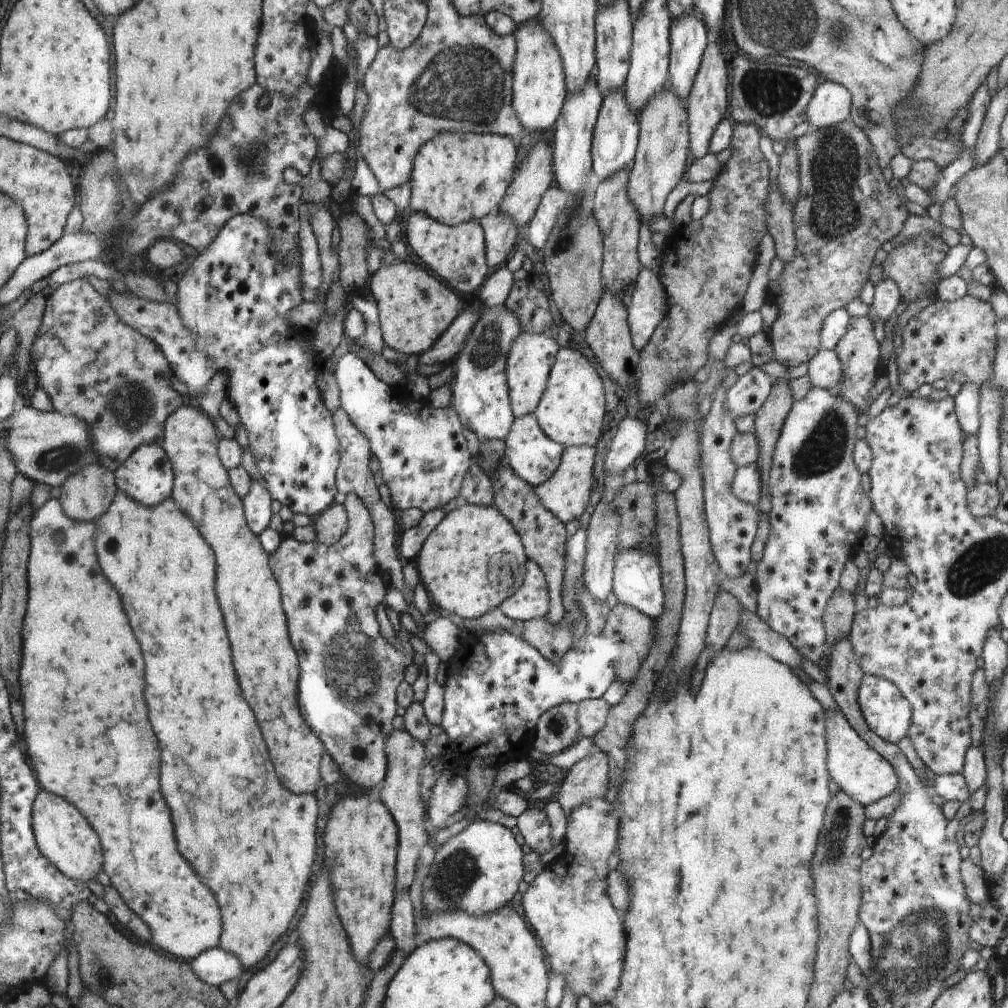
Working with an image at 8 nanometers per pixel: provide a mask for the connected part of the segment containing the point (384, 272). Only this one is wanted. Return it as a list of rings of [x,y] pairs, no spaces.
[[[396,260],[395,264],[380,267],[371,278],[371,293],[375,298],[379,312],[379,325],[383,334],[383,341],[386,345],[398,351],[403,358],[404,354],[418,356],[420,353],[427,352],[438,338],[452,325],[458,308],[458,296],[446,288],[438,277],[430,276],[420,265],[412,264],[412,261]]]

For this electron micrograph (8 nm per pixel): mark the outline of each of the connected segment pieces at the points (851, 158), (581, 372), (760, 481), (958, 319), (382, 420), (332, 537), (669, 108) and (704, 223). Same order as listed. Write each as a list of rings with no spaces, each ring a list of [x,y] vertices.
[[[846,120],[828,128],[814,128],[794,141],[799,156],[799,193],[793,204],[797,249],[791,262],[783,265],[783,271],[769,285],[766,298],[779,310],[768,335],[775,359],[786,367],[809,362],[825,349],[820,340],[824,318],[838,308],[844,309],[860,294],[878,248],[898,236],[908,218],[901,196],[880,174],[879,157],[867,133],[855,123]]]
[[[560,348],[555,361],[556,366],[550,369],[545,391],[534,412],[536,420],[544,434],[562,446],[594,446],[602,434],[606,414],[603,380],[579,350]]]
[[[756,463],[747,464],[736,469],[732,492],[743,501],[756,507],[763,496],[764,476]]]
[[[967,293],[952,301],[934,297],[928,306],[918,312],[917,316],[908,319],[902,331],[902,346],[896,353],[900,386],[906,392],[914,393],[922,384],[932,384],[936,380],[947,380],[948,383],[954,381],[961,385],[972,383],[978,386],[990,381],[994,370],[994,350],[997,347],[994,324],[997,324],[998,320],[996,316],[992,318],[992,307],[990,302],[982,302]]]
[[[356,353],[340,357],[333,373],[340,391],[340,406],[368,439],[371,454],[379,460],[383,482],[389,488],[393,505],[400,510],[419,508],[425,513],[444,507],[450,500],[459,500],[462,479],[472,460],[454,407],[435,409],[427,401],[418,402],[409,396],[405,387],[385,383]]]
[[[344,505],[331,506],[312,522],[316,541],[326,546],[335,545],[348,530],[348,514]]]
[[[671,88],[660,92],[646,108],[639,112],[640,133],[634,165],[629,170],[627,191],[631,201],[640,211],[645,222],[654,215],[664,215],[663,208],[668,194],[687,172],[686,158],[690,150],[690,119],[687,105]]]
[[[733,125],[730,147],[730,159],[723,164],[713,185],[707,193],[709,211],[700,220],[692,219],[688,225],[674,227],[665,238],[659,252],[659,281],[667,294],[667,313],[662,323],[651,334],[647,345],[639,352],[641,361],[638,366],[638,388],[641,405],[654,405],[666,398],[666,394],[678,384],[683,384],[696,370],[706,362],[707,346],[710,339],[723,325],[732,320],[735,311],[741,306],[756,264],[756,252],[762,237],[766,234],[767,222],[764,222],[764,202],[768,202],[770,180],[768,180],[768,162],[758,148],[760,132],[756,125]]]

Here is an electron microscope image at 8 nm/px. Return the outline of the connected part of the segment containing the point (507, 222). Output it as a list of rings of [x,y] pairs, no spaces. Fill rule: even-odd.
[[[497,210],[482,218],[480,223],[487,234],[488,266],[493,270],[507,264],[518,248],[520,229],[516,221],[506,213]]]

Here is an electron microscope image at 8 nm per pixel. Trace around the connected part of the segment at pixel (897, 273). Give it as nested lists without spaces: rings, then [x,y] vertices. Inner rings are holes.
[[[922,232],[916,237],[909,238],[905,242],[898,243],[895,249],[885,254],[881,259],[883,276],[894,281],[898,285],[901,297],[908,302],[916,300],[920,294],[932,288],[932,278],[936,272],[936,266],[942,262],[949,248],[934,234],[934,232]]]

